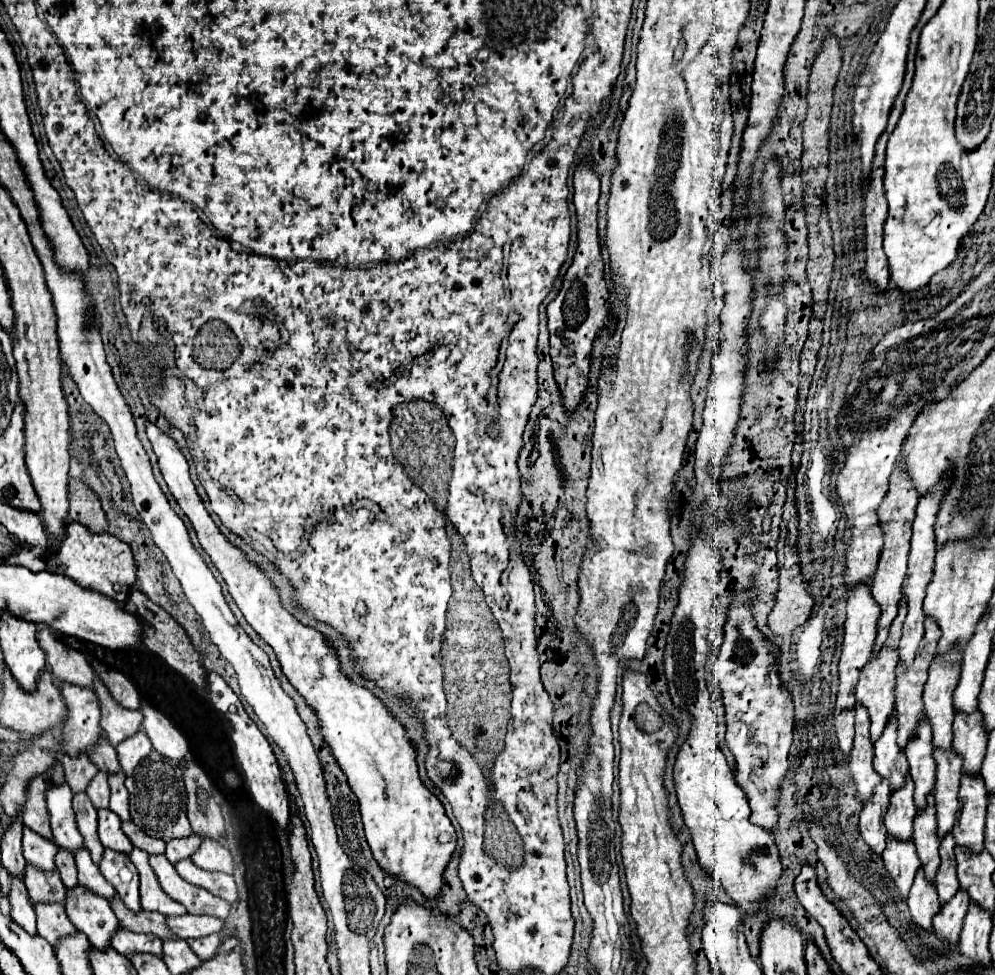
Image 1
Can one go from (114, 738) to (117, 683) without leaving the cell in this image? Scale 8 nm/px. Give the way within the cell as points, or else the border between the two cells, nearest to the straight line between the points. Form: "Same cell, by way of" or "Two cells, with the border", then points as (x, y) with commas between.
Two cells, with the border (98, 676), (104, 682), (104, 685), (108, 688), (108, 691), (110, 691), (110, 693), (112, 694), (112, 697), (122, 707), (131, 710), (140, 710)

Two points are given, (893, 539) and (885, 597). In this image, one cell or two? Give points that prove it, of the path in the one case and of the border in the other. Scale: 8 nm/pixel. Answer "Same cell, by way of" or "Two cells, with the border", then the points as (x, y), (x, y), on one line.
Same cell, by way of (895, 568)

